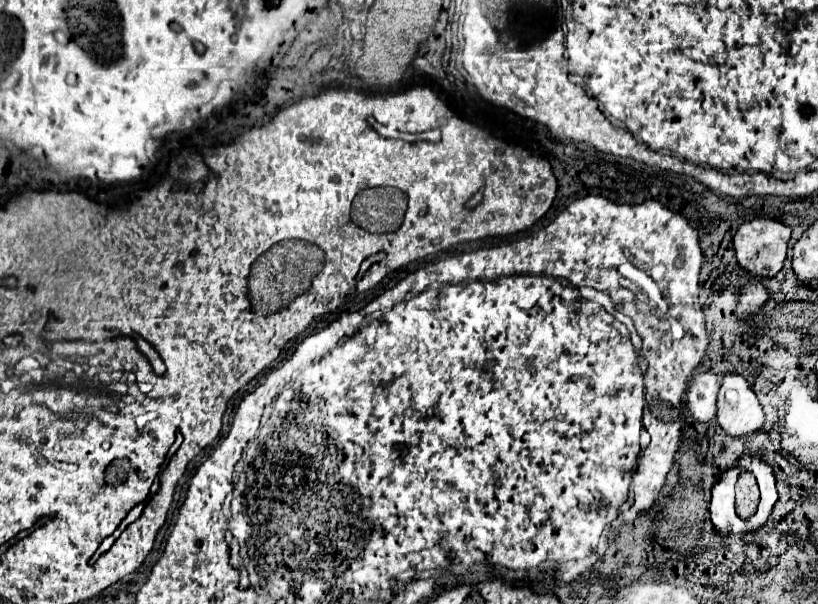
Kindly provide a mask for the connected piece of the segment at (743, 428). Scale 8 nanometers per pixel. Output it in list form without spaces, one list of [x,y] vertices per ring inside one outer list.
[[[728,372],[722,376],[716,401],[716,419],[730,436],[744,436],[764,426],[764,412],[746,378]]]

